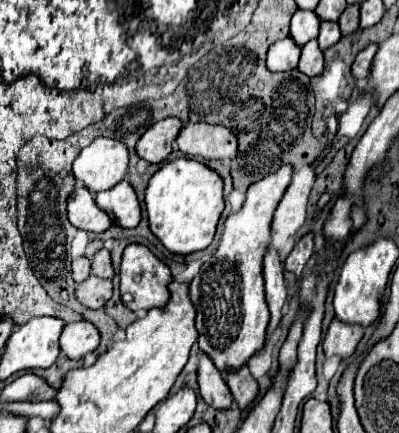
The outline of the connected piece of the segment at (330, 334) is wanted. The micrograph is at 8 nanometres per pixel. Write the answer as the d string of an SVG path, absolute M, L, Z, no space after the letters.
M333 319L323 339L323 351L327 357L339 355L341 359L347 359L355 353L355 347L361 337L363 337L361 325L347 325L341 323L339 319Z

